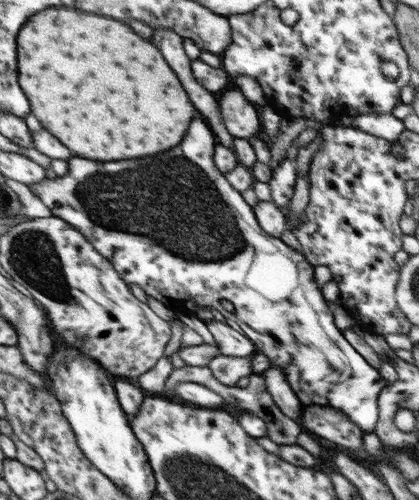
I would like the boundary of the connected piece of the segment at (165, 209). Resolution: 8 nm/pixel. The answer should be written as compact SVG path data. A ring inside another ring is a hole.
M201 118L193 120L193 128L189 128L189 136L185 136L185 144L179 144L177 148L167 150L163 156L147 156L147 158L139 158L139 160L125 160L125 162L97 162L97 160L87 160L87 158L79 158L75 156L73 160L69 160L68 173L55 179L45 179L41 183L34 184L33 192L39 195L55 212L55 216L68 220L73 226L85 233L96 245L99 252L113 262L116 270L120 272L124 280L129 284L136 284L143 288L147 296L160 299L164 305L174 313L180 311L194 311L199 307L215 308L221 312L224 317L235 321L241 328L245 329L244 335L253 341L258 352L261 352L269 358L271 365L281 367L283 373L287 376L287 381L303 405L321 405L325 407L335 408L343 412L355 426L359 426L364 433L374 432L378 418L379 406L377 398L379 392L387 387L387 380L379 374L379 370L373 368L366 360L347 342L347 339L341 330L333 324L333 314L329 310L327 299L323 296L321 288L317 285L314 278L314 266L309 262L303 253L295 251L286 243L271 233L265 232L260 226L260 222L255 220L253 208L243 200L243 196L239 194L239 189L231 184L225 173L221 172L216 162L213 162L213 148L215 148L215 136L211 134L209 126L203 124ZM221 300L229 300L235 308L234 313L229 313L221 305Z

